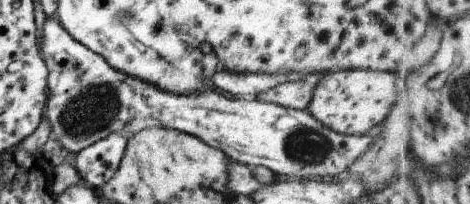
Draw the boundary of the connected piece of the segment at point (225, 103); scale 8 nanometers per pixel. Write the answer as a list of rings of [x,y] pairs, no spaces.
[[[47,18],[45,24],[43,24],[43,30],[41,30],[41,48],[40,54],[47,65],[48,70],[48,81],[47,81],[47,102],[46,110],[44,111],[44,117],[49,121],[49,126],[51,126],[51,137],[57,140],[58,144],[67,150],[70,153],[70,157],[74,157],[81,150],[85,150],[88,146],[119,132],[123,136],[130,137],[136,132],[139,132],[143,129],[149,129],[153,127],[167,127],[168,129],[180,130],[181,132],[186,132],[191,134],[191,136],[196,136],[199,140],[203,140],[213,146],[213,148],[218,148],[223,150],[227,156],[233,160],[240,162],[241,164],[246,164],[247,166],[265,166],[276,175],[277,179],[284,178],[317,178],[317,176],[334,176],[337,177],[337,174],[345,172],[356,158],[359,158],[370,146],[374,137],[374,133],[369,133],[367,135],[347,135],[335,132],[333,129],[325,126],[322,122],[319,122],[316,118],[313,118],[313,115],[308,111],[308,109],[295,110],[292,108],[285,108],[284,106],[279,106],[275,103],[261,102],[255,98],[227,98],[224,96],[223,92],[218,90],[209,90],[207,92],[191,92],[187,96],[183,94],[171,94],[171,92],[163,92],[159,90],[157,86],[151,86],[149,82],[143,82],[138,78],[133,78],[128,74],[123,74],[119,70],[111,68],[107,61],[96,52],[89,50],[86,46],[83,46],[79,41],[75,40],[68,32],[65,30],[57,18]]]

